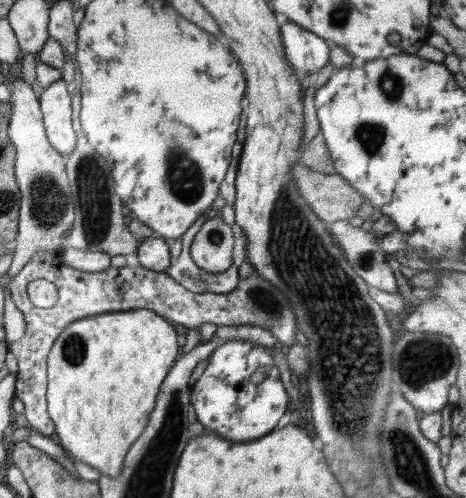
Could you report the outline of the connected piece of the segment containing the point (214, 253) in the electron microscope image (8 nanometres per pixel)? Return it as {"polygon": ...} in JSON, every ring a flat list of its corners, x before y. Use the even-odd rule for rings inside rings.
{"polygon":[[220,216,202,225,190,246,192,261,207,272,219,274,233,264,234,232]]}

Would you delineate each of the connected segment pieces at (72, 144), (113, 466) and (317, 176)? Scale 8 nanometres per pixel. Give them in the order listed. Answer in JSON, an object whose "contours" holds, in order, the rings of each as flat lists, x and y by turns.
{"contours":[[[61,78,44,88,40,108,50,144,68,158,76,148,76,132,72,127,72,99]],[[148,309,105,312,75,320,56,338,47,356,47,411,55,424,54,438,73,460,116,478,134,440,144,432,154,410,158,388,179,356,173,326]],[[297,163,290,171,290,178,295,180,298,194,306,200,306,204,309,204,312,212,318,216,318,220,322,220,326,226,330,226,337,220,349,220,349,218,356,216,358,207,366,202,360,192,356,192,342,176,338,176,336,173,327,175]]]}

